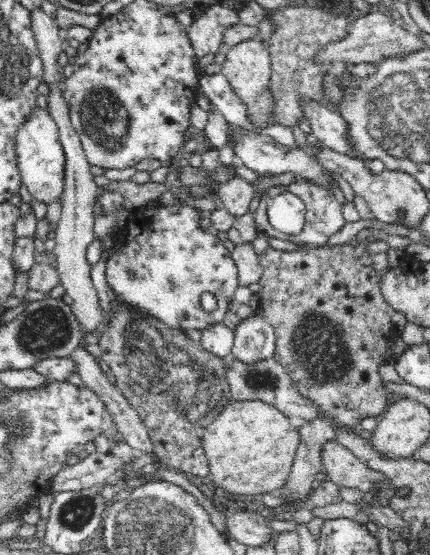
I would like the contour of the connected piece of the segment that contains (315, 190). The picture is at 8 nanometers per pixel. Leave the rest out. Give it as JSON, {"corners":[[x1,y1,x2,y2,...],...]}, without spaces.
{"corners":[[298,179,295,183,286,186,286,191,301,198,303,204,306,206,306,222,303,230,295,235,285,235,275,231,271,228,272,224,267,222,268,217,263,214,263,204,261,204,254,214,258,232,263,233,267,237,293,242,299,246,323,247,328,244,331,236,336,234,345,225,345,220,341,212,342,204,333,197,329,188,325,187,323,183,315,183,309,181,309,179]]}

